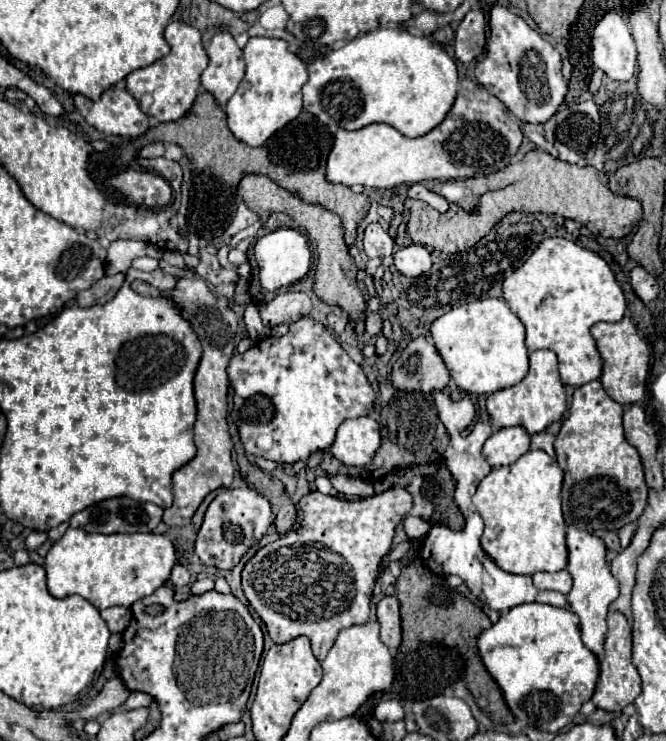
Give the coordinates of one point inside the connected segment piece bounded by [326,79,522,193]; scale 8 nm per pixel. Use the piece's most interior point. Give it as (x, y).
(478, 136)

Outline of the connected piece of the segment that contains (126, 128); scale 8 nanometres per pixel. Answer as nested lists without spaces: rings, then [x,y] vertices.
[[[122,85],[108,87],[98,101],[74,95],[74,105],[88,125],[106,135],[138,137],[150,127],[148,115],[140,111],[136,99]]]

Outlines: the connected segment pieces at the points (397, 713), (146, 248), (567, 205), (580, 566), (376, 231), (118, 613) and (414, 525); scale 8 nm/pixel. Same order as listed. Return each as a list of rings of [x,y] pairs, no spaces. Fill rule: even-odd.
[[[396,698],[381,700],[374,707],[374,719],[378,719],[380,723],[392,723],[404,719],[401,701]]]
[[[114,241],[114,243],[110,243],[105,260],[105,274],[126,273],[130,269],[130,263],[142,255],[160,259],[162,251],[154,245],[146,245],[144,241]]]
[[[538,149],[526,153],[524,167],[532,167],[532,179],[520,179],[502,189],[486,191],[472,211],[464,211],[456,203],[450,203],[450,209],[446,213],[438,213],[424,201],[406,199],[406,209],[410,213],[406,225],[408,239],[418,245],[434,247],[442,253],[460,253],[474,247],[510,211],[560,215],[586,225],[594,235],[616,239],[632,233],[642,219],[642,205],[632,197],[614,195],[608,185],[600,183],[598,171],[594,167],[564,163]]]
[[[568,527],[566,535],[568,543],[568,573],[574,579],[572,591],[566,595],[566,601],[570,609],[580,617],[580,631],[582,631],[582,641],[584,645],[598,657],[604,657],[604,639],[606,635],[606,613],[608,605],[618,597],[618,581],[616,577],[608,571],[606,563],[606,547],[604,541],[594,537],[588,531],[580,531],[576,527]]]
[[[370,223],[364,231],[364,251],[368,257],[386,257],[394,253],[394,239],[380,223]]]
[[[108,607],[100,613],[102,613],[102,619],[108,623],[110,633],[122,633],[132,619],[130,607]]]
[[[408,515],[404,519],[404,531],[406,531],[408,539],[420,539],[420,537],[424,537],[430,531],[430,523],[424,521],[424,519],[420,519],[420,517]]]

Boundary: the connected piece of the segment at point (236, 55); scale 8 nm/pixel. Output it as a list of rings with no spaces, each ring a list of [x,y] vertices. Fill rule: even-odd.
[[[220,31],[212,37],[210,45],[206,47],[206,53],[208,67],[204,69],[200,81],[202,87],[214,95],[216,103],[224,107],[238,89],[246,71],[242,49],[236,45],[230,33]]]

